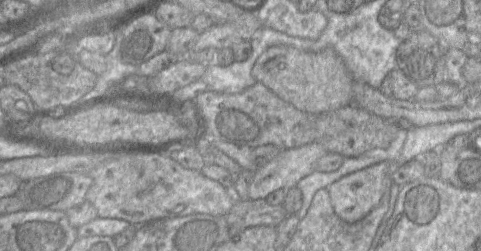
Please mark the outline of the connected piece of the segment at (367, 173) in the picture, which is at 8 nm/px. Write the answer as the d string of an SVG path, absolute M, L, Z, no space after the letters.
M382 161L348 174L329 185L327 189L336 215L347 223L355 223L366 217L380 203L386 190L385 177L391 177L396 167L399 166L388 161Z

